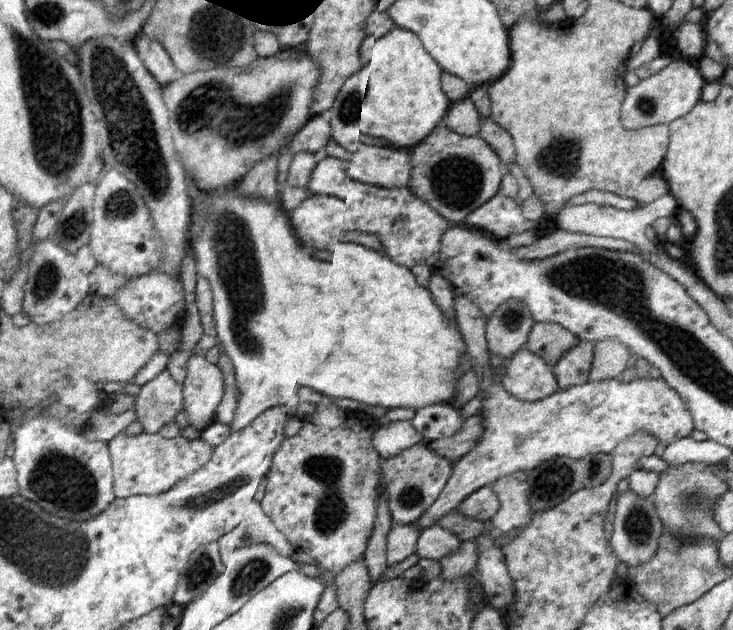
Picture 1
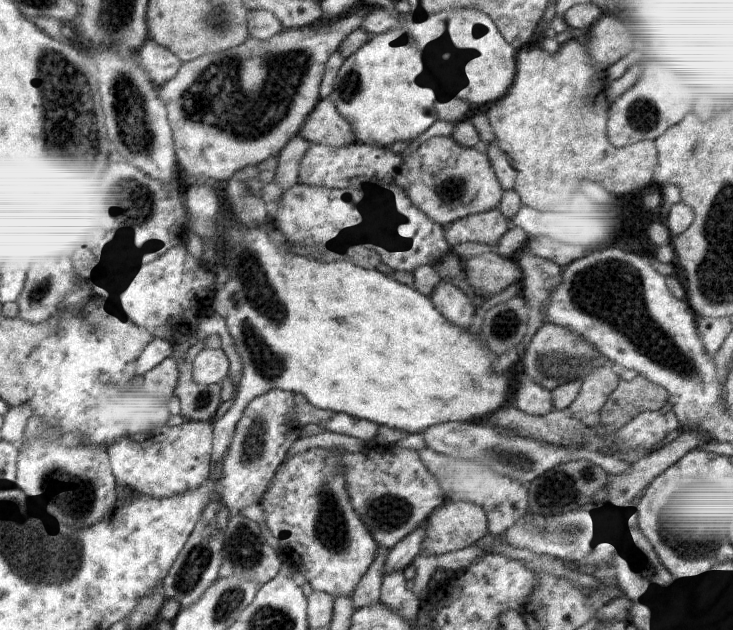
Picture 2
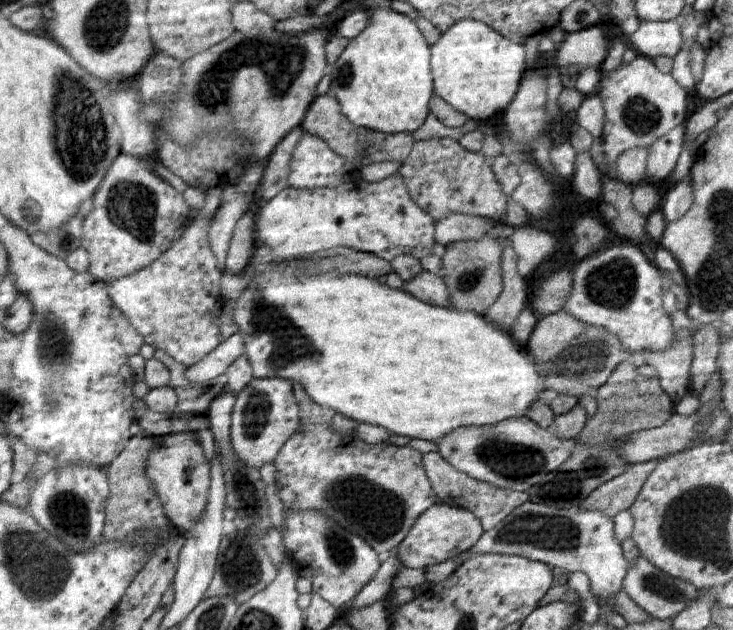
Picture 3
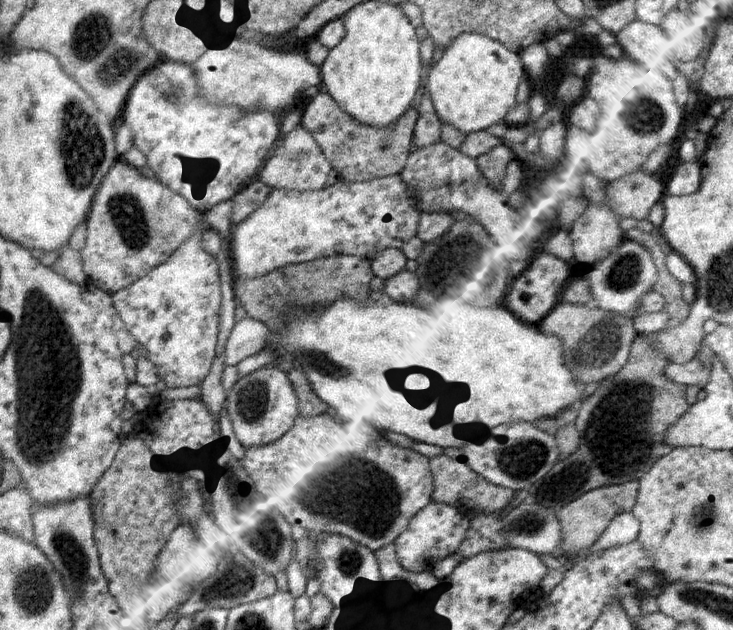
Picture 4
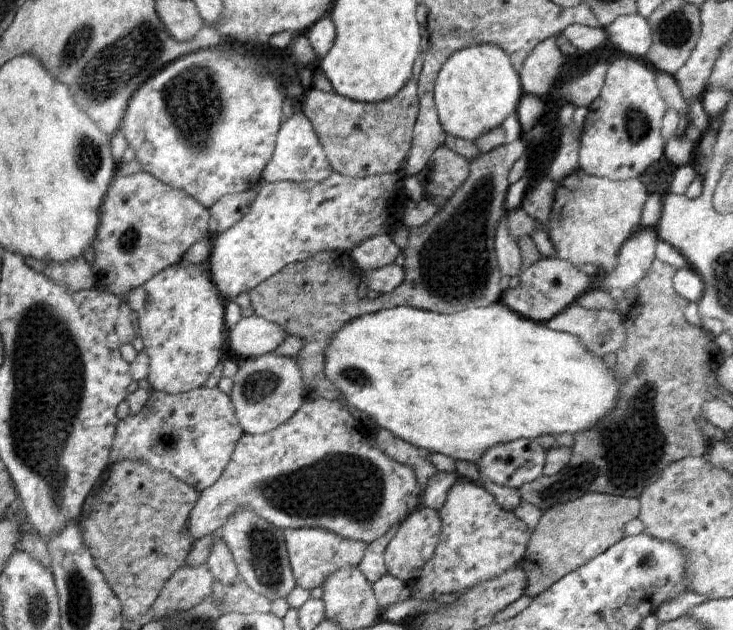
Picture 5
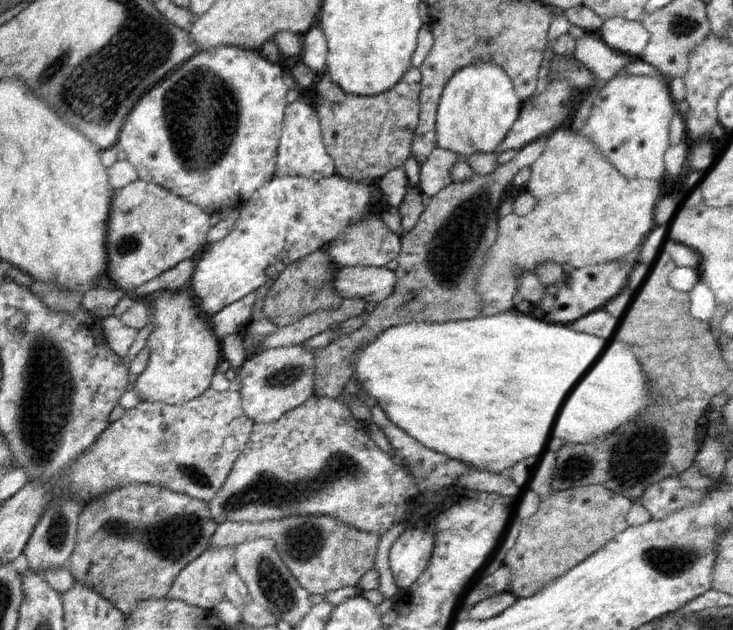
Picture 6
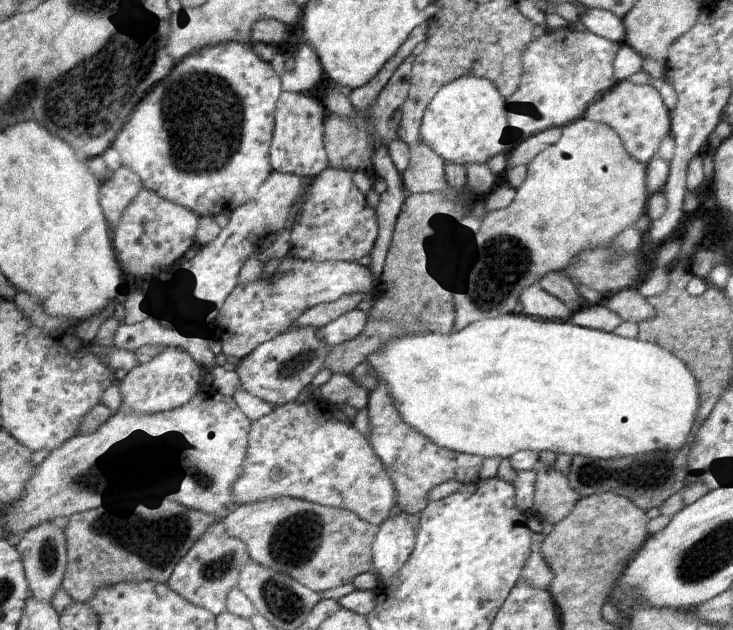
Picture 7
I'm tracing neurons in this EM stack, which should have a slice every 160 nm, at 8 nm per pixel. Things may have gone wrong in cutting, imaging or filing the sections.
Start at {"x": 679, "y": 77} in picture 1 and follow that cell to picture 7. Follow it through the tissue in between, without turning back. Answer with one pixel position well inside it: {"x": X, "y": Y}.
{"x": 637, "y": 112}

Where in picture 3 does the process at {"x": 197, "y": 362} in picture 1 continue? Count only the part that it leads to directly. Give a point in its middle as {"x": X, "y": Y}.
{"x": 216, "y": 365}

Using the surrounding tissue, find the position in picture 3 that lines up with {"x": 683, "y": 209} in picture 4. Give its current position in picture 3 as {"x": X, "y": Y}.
{"x": 679, "y": 213}

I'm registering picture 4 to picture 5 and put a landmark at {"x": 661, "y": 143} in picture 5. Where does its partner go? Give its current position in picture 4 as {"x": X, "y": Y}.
{"x": 665, "y": 139}

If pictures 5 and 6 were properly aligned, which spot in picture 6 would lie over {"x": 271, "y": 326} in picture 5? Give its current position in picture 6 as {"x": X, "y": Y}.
{"x": 276, "y": 329}

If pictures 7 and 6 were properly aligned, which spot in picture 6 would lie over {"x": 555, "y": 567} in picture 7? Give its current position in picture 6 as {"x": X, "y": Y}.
{"x": 541, "y": 559}

